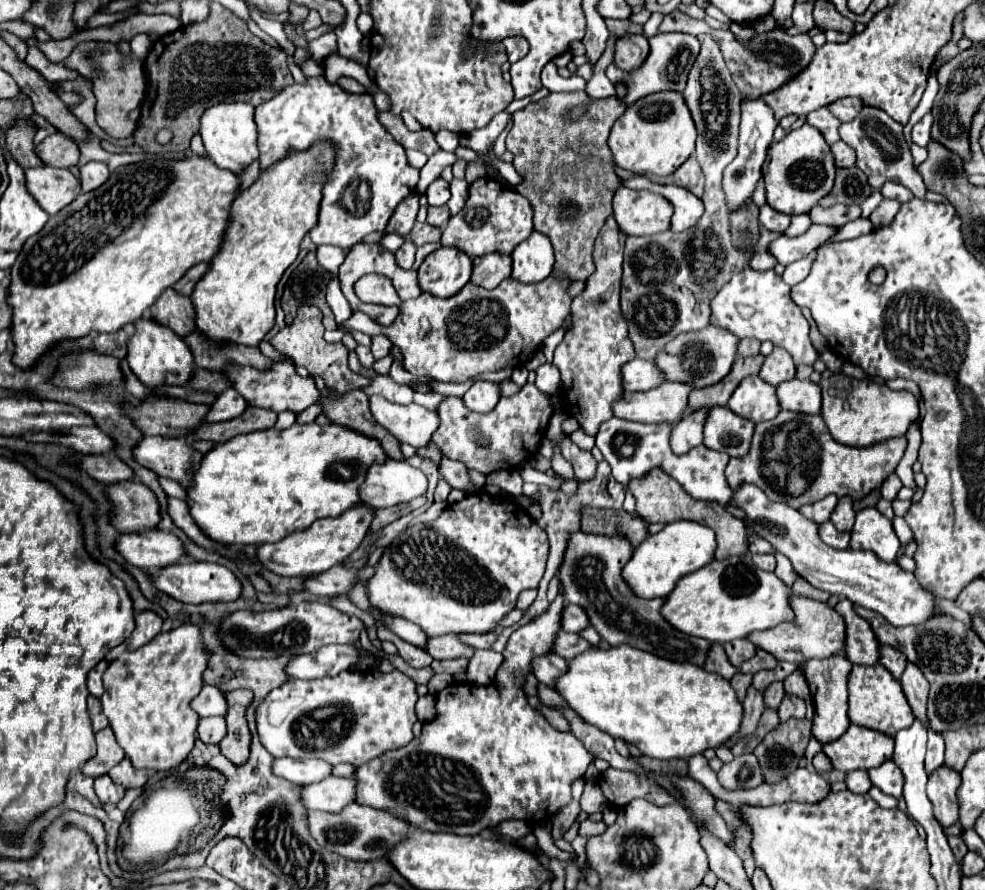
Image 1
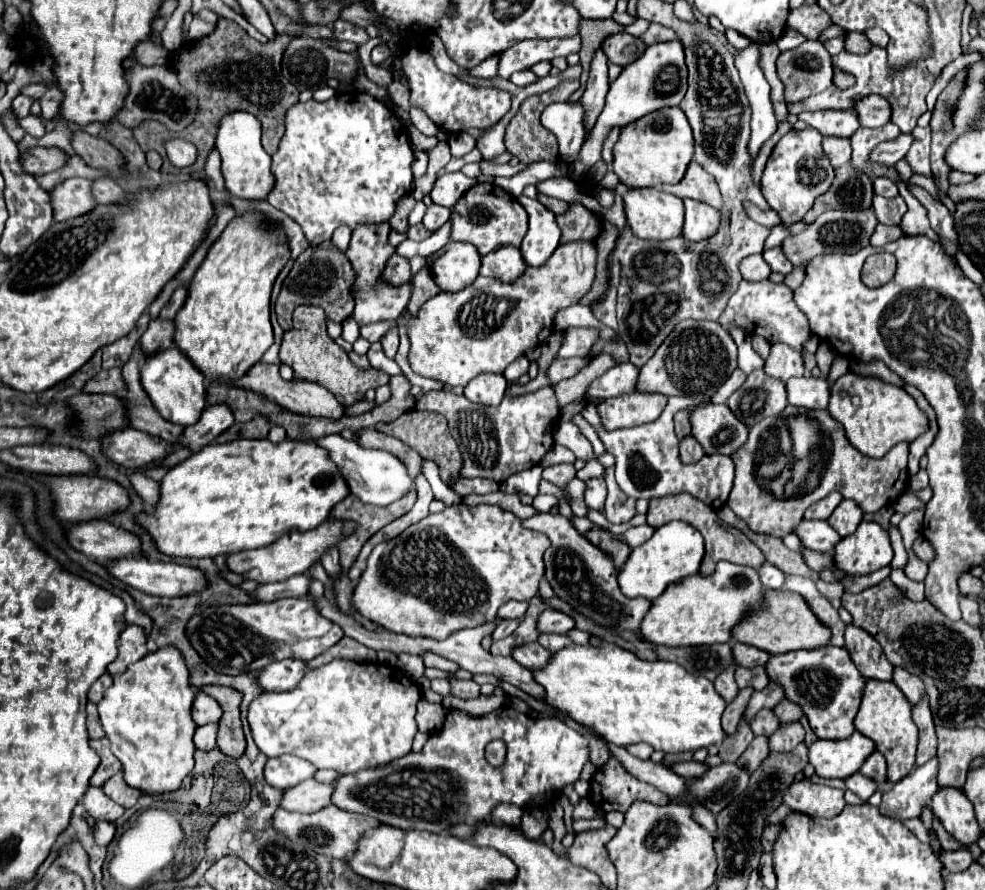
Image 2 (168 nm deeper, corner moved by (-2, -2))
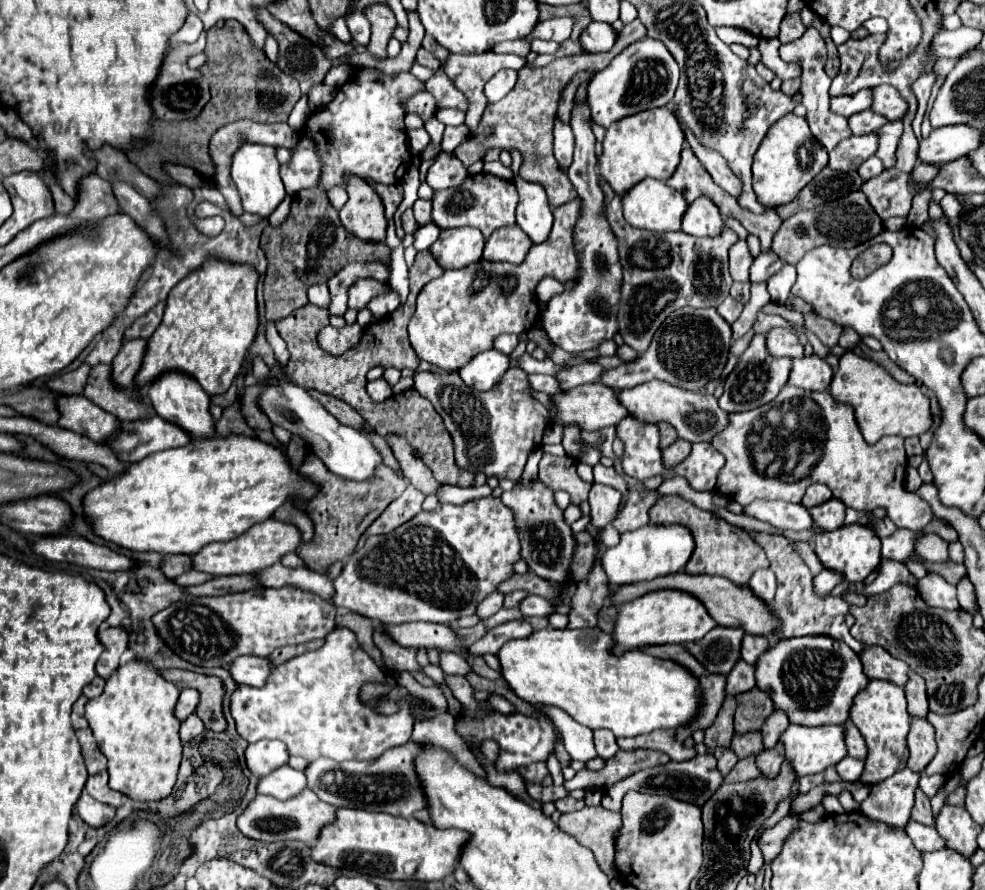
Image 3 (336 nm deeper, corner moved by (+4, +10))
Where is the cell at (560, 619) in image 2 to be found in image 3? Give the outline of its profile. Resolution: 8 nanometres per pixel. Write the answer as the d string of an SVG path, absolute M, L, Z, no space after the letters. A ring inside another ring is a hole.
M530 594L530 596L526 596L526 598L520 602L520 610L522 610L524 618L528 618L528 616L548 618L548 616L554 612L554 606L552 606L548 600Z

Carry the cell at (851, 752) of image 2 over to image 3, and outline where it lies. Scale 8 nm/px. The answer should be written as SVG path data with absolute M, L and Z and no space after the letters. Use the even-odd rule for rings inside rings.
M790 724L780 740L786 746L786 760L798 776L816 774L828 766L836 766L848 754L842 726L808 728Z

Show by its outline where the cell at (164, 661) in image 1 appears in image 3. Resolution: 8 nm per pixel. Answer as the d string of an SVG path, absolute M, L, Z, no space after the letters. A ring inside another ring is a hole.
M130 660L106 680L106 688L98 698L88 700L84 716L98 740L100 750L108 758L110 788L120 790L122 794L144 802L160 800L172 792L178 766L182 760L182 740L178 736L180 720L174 716L174 706L178 702L178 696L180 690L172 682L166 682L148 660Z

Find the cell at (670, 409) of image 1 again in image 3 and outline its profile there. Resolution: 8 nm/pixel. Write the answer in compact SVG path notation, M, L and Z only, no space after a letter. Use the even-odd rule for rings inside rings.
M600 382L584 384L554 396L558 406L558 418L562 424L576 422L582 430L602 430L616 426L628 410L618 398L618 390L606 388Z

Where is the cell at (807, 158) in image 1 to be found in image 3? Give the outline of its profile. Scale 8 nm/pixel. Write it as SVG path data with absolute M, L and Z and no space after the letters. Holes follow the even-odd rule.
M790 112L770 126L760 148L756 150L754 164L752 164L754 192L758 194L758 200L766 208L790 204L800 194L800 188L804 188L804 184L808 184L812 176L824 170L826 164L828 164L828 152L812 136L806 118L798 118Z

